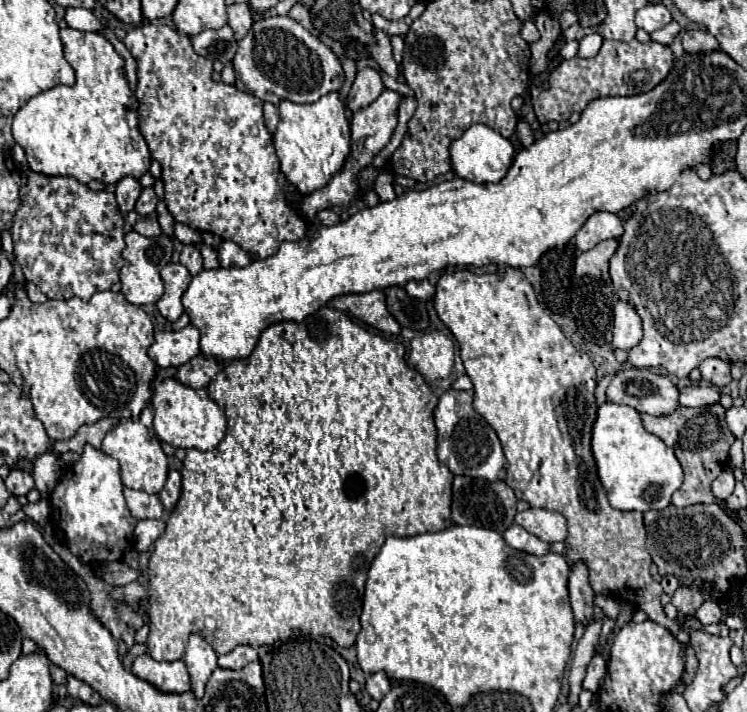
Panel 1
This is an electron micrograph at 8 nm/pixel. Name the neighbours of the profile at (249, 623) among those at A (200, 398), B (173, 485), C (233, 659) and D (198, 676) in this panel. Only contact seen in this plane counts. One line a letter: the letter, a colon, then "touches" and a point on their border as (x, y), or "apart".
A: touches (225, 424)
B: touches (180, 493)
C: touches (236, 646)
D: touches (204, 638)

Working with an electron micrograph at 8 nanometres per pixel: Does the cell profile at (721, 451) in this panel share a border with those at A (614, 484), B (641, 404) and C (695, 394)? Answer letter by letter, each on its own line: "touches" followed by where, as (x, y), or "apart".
A: touches (672, 450)
B: touches (660, 415)
C: touches (698, 407)

